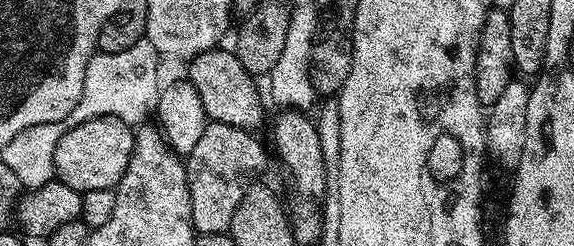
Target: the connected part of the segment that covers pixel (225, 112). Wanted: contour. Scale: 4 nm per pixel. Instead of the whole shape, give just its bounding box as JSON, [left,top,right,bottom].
[186,47,264,131]

